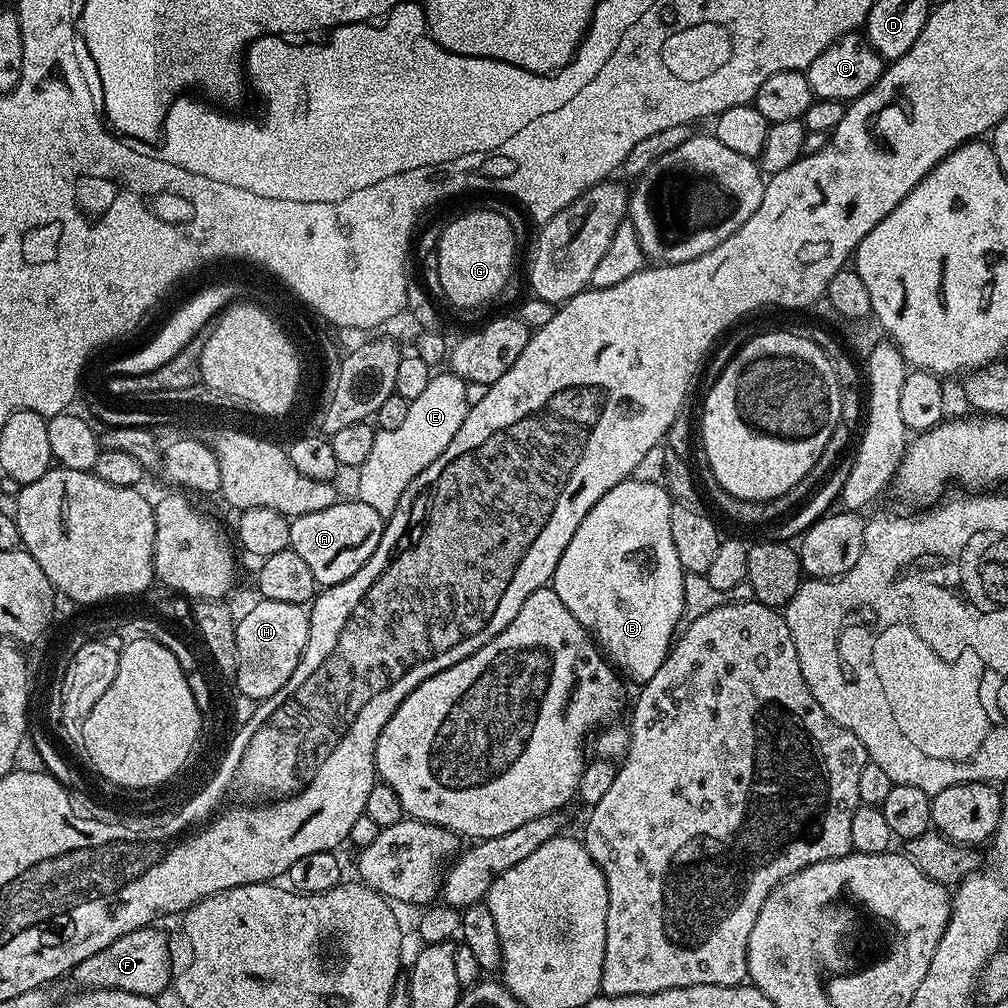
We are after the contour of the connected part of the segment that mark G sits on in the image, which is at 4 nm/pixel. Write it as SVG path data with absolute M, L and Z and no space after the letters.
M488 208L468 212L450 221L434 247L438 254L443 299L456 308L476 308L479 304L490 303L507 286L518 251L510 222L506 222L503 211L491 212Z

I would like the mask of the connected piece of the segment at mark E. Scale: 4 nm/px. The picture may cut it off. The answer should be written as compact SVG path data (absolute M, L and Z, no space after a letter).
M440 370L433 375L430 382L426 382L426 390L418 394L418 398L408 401L408 411L403 423L395 430L379 430L378 436L381 441L370 450L366 462L355 473L355 495L366 506L371 506L379 516L390 517L398 506L406 486L450 446L454 434L458 434L458 426L466 418L470 407L468 400L469 385L463 378L451 370Z

